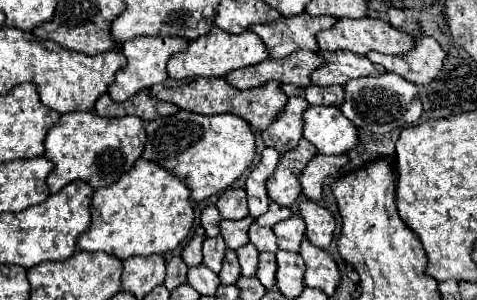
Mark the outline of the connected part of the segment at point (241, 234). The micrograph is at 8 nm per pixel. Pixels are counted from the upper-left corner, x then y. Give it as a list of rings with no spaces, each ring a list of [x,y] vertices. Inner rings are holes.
[[[246,217],[240,221],[222,221],[220,223],[220,235],[224,237],[228,249],[236,251],[248,243],[248,227],[252,221],[254,221],[252,217]]]

